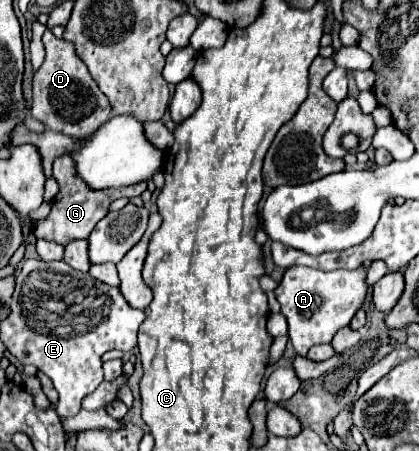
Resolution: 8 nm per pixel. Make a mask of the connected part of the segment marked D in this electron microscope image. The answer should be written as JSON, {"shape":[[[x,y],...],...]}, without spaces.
{"shape":[[[46,29],[44,47],[46,47],[46,59],[44,65],[34,75],[34,83],[32,83],[34,95],[32,95],[30,113],[34,119],[42,121],[50,131],[58,131],[74,139],[84,139],[110,119],[112,107],[108,103],[108,97],[100,91],[96,81],[90,77],[84,61],[80,61],[72,43],[64,39],[56,39],[52,31]]]}

